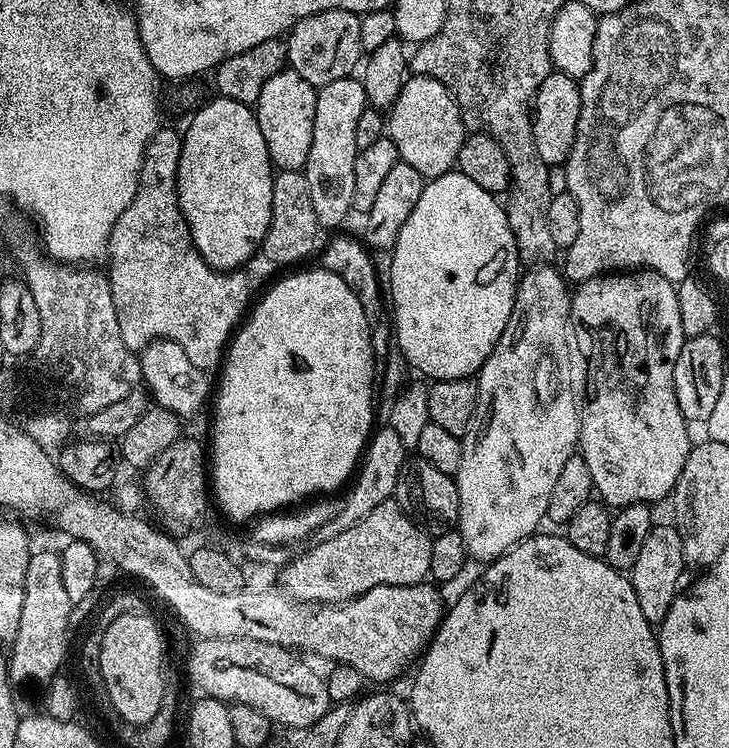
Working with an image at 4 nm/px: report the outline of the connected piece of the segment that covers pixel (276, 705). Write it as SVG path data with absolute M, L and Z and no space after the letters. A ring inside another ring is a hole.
M199 639L193 643L192 653L188 656L188 676L196 683L200 694L222 700L227 705L250 706L250 710L266 714L266 718L272 721L273 725L280 727L281 724L284 728L296 728L295 730L312 728L314 722L318 722L318 718L322 718L322 714L326 714L331 708L332 703L329 691L326 690L324 676L318 674L304 658L292 662L294 670L290 676L290 687L285 687L274 679L269 679L267 675L247 667L224 665L221 671L217 660L221 650L220 644L205 644Z

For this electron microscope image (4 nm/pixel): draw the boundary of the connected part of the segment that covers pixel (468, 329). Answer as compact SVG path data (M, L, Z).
M453 170L451 172L447 172L446 174L442 174L441 176L431 177L425 183L424 189L422 190L422 198L418 198L418 206L414 206L414 210L410 210L410 218L406 218L406 226L402 226L402 230L398 234L398 238L396 239L396 244L390 250L390 256L392 256L392 265L388 268L388 280L386 276L386 284L392 287L392 300L390 296L390 312L394 317L394 344L395 347L400 348L402 350L402 354L408 359L408 367L409 369L421 372L424 377L429 381L435 382L437 380L467 380L469 378L475 377L477 373L479 373L480 368L486 362L486 358L490 358L490 354L494 350L494 346L498 342L498 338L502 338L502 330L506 330L506 322L510 322L510 310L514 310L514 298L516 297L516 285L520 283L520 278L522 275L522 261L520 255L518 254L518 250L516 249L516 243L514 242L514 234L510 230L510 222L508 221L508 213L506 211L505 205L503 203L500 204L495 195L491 192L487 192L481 186L478 186L477 182L472 182L470 178L466 176L466 174L460 172L459 170Z

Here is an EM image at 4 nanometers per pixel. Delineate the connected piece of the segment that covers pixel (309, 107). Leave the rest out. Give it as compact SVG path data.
M285 70L274 74L262 94L258 94L254 111L262 138L266 138L266 150L272 159L273 169L281 172L298 172L303 169L306 154L310 154L310 141L314 138L314 102L316 89L302 74Z

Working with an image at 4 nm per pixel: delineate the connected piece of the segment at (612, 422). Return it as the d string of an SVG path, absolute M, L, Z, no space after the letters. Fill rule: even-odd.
M624 270L619 274L601 274L581 280L575 285L572 297L572 318L581 329L589 328L592 336L596 339L596 344L600 347L600 369L594 372L594 387L590 395L583 401L580 410L580 442L578 445L579 455L586 458L586 466L590 466L590 478L595 495L609 509L619 510L631 504L655 505L655 500L667 501L672 495L672 490L676 486L676 480L682 474L682 466L686 466L686 458L690 454L694 440L688 437L689 421L685 420L682 410L678 410L678 398L674 390L674 366L678 362L678 354L682 350L686 339L682 330L682 314L680 313L680 303L676 297L677 285L673 281L667 280L662 274L649 272L647 270Z

